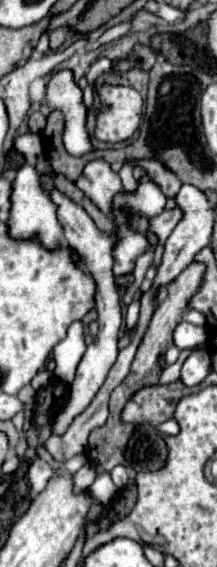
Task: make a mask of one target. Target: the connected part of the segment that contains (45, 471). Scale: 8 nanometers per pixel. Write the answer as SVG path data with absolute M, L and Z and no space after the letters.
M34 460L28 468L28 478L30 478L30 484L32 484L32 492L34 494L42 492L52 476L54 476L54 470L52 470L50 464L46 464L42 460Z

